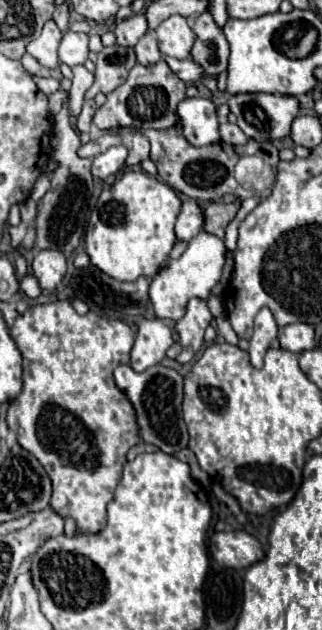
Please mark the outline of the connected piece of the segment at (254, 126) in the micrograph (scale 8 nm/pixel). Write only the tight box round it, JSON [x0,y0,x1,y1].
[228,93,298,139]

